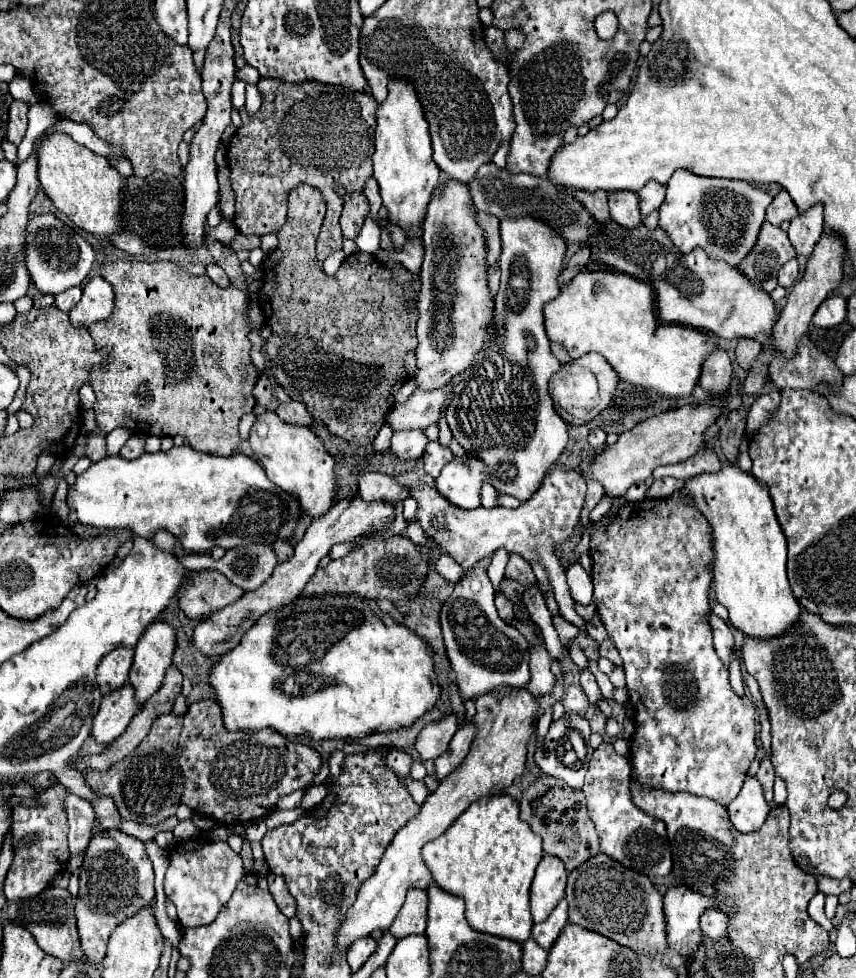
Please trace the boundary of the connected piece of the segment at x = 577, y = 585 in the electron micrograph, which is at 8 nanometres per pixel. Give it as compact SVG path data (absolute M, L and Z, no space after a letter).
M575 562L567 570L567 584L569 584L571 598L577 604L583 604L583 606L591 604L591 600L593 600L593 582L591 582L591 576L581 568L579 562Z

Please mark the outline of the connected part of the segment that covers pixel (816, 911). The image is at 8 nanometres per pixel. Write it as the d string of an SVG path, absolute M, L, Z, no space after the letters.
M813 898L813 900L809 902L809 916L815 918L827 932L833 930L833 922L831 922L831 920L825 916L825 912L823 912L823 900L821 900L821 898Z

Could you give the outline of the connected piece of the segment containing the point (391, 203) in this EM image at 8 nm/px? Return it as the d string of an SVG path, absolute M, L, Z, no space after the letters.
M395 78L389 84L389 96L377 108L375 128L375 154L373 154L373 176L379 182L383 204L389 210L389 220L405 228L407 236L421 234L421 222L427 212L433 190L439 184L441 170L431 158L429 124L423 116L421 100L411 80Z

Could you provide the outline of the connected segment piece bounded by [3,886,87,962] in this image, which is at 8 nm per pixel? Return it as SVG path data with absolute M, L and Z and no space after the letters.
M49 886L39 896L33 896L27 900L17 900L17 902L7 902L7 906L3 908L3 914L5 914L5 918L25 926L35 936L35 940L43 952L47 952L63 962L71 962L71 960L87 962L87 958L81 950L73 908L75 908L75 900L69 894L69 890Z

